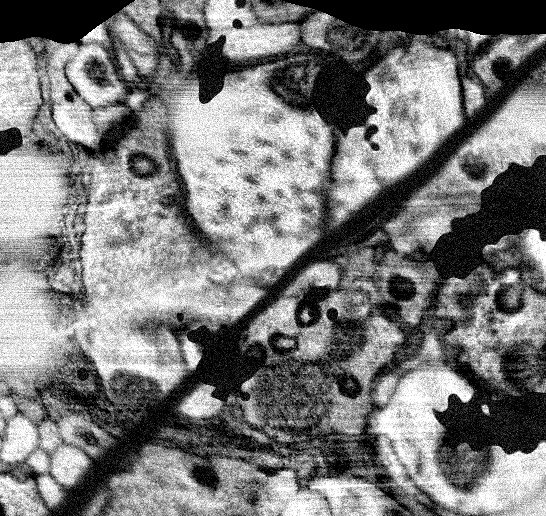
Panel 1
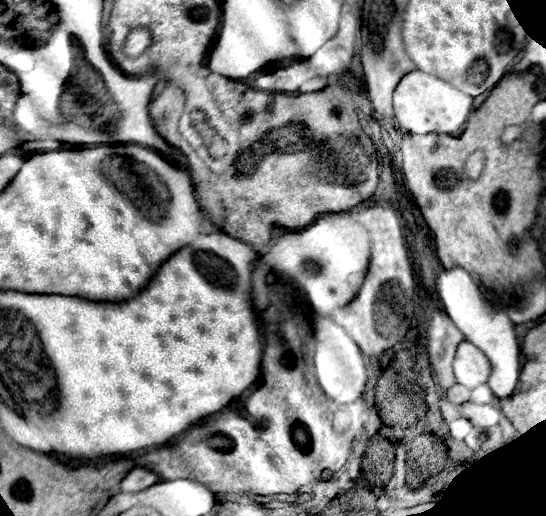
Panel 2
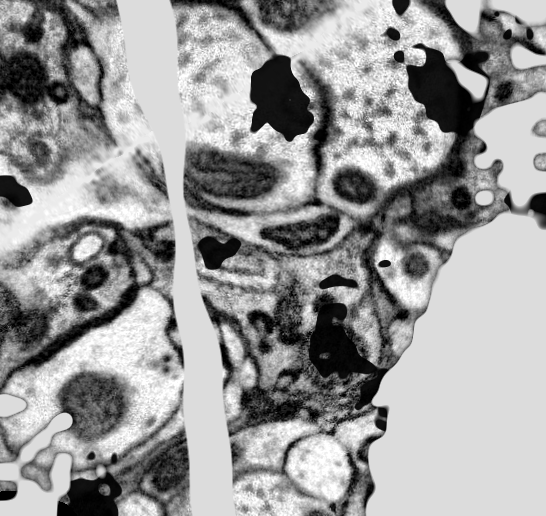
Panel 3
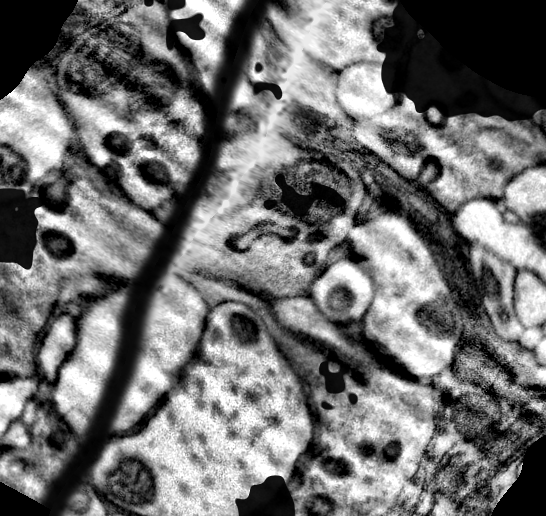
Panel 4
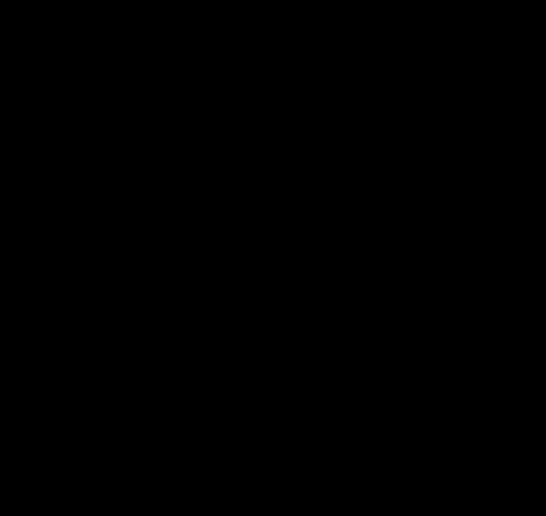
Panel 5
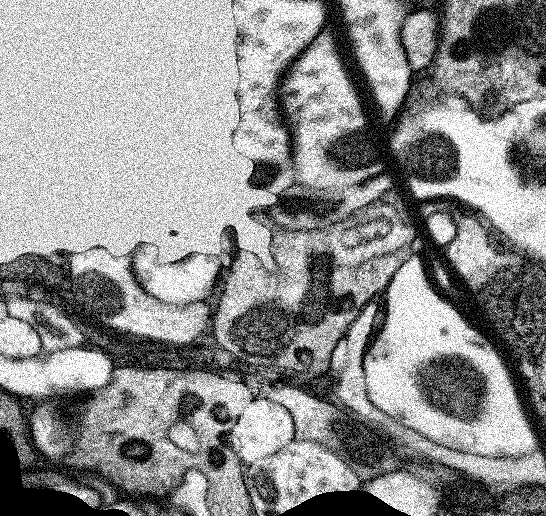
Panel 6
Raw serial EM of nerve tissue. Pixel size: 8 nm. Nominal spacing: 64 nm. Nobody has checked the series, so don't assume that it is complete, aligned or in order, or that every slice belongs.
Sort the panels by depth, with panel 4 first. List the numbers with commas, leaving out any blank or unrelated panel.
4, 1, 3, 6, 2

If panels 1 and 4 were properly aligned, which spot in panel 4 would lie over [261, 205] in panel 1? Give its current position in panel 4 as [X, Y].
[241, 405]

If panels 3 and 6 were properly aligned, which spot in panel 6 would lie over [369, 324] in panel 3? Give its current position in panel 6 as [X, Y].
[231, 303]

